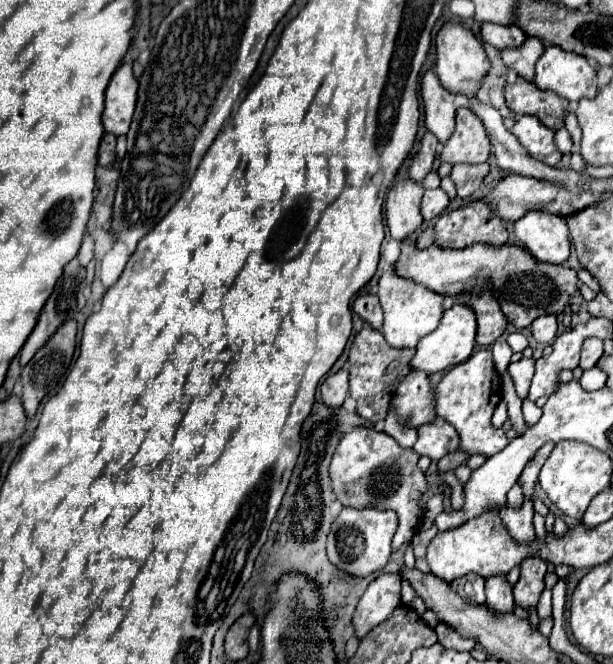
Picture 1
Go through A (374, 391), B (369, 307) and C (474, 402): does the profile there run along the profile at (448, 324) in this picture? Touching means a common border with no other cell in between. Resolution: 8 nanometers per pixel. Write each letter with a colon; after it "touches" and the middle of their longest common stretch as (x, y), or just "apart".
A: touches (411, 358)
B: apart
C: touches (460, 363)

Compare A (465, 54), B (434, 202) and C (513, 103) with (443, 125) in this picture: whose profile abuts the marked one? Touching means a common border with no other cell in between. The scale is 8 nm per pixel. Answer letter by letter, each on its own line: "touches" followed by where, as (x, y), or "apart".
A: touches (441, 83)
B: apart
C: apart

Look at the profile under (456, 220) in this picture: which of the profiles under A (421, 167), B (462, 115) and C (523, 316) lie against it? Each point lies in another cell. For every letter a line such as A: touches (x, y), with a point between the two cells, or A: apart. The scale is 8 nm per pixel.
A: apart
B: apart
C: touches (474, 243)

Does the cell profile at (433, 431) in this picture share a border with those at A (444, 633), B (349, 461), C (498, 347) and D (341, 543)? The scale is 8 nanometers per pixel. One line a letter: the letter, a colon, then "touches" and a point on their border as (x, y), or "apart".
A: apart
B: touches (416, 452)
C: apart
D: apart

